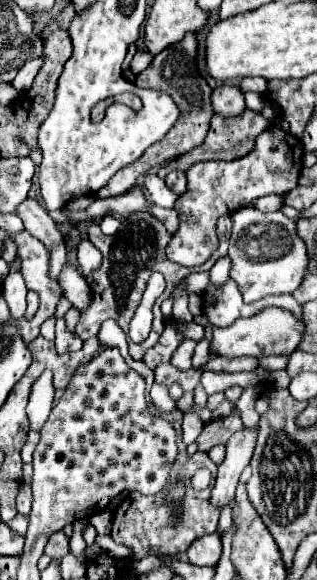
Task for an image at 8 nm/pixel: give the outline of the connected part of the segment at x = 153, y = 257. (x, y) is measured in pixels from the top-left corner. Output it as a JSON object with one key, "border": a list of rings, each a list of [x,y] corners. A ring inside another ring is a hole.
{"border":[[[134,212],[126,216],[126,242],[124,242],[124,230],[118,230],[114,236],[102,234],[98,222],[94,220],[88,226],[88,240],[102,252],[102,264],[92,274],[86,276],[86,282],[90,286],[90,306],[80,314],[80,322],[76,326],[76,334],[86,340],[90,336],[96,336],[100,330],[100,324],[108,318],[116,320],[124,332],[128,332],[128,322],[132,320],[140,300],[142,292],[146,288],[146,282],[152,272],[162,272],[166,278],[166,292],[164,300],[170,298],[174,286],[188,276],[192,270],[178,266],[166,258],[166,246],[170,240],[168,230],[154,218],[150,212]]]}

